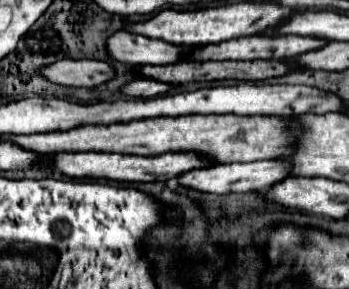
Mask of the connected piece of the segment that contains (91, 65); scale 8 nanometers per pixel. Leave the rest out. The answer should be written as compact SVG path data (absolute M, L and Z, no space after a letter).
M63 58L53 64L41 66L37 74L53 84L59 86L97 86L113 76L113 70L107 62L99 60L73 60L73 58Z

